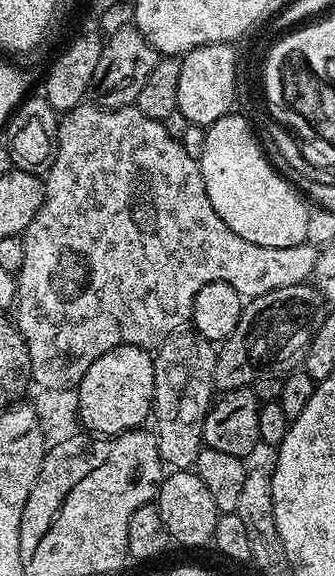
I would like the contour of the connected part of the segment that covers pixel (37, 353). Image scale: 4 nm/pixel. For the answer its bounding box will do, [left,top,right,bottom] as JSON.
[16,102,319,389]

